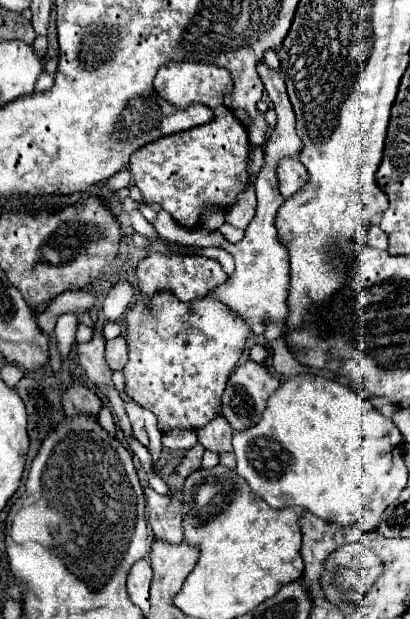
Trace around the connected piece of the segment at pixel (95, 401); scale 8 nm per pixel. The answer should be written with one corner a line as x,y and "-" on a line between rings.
74,381
66,393
62,395
62,405
68,417
76,417
80,413
90,413
90,415
98,415
102,401
100,397
90,391
86,385
82,385
80,381

